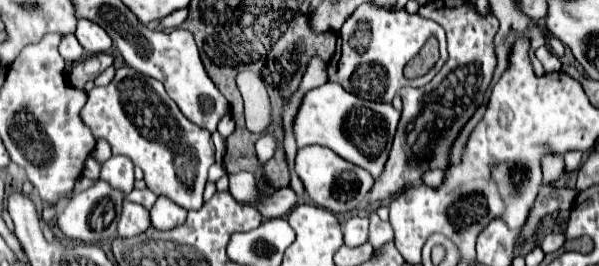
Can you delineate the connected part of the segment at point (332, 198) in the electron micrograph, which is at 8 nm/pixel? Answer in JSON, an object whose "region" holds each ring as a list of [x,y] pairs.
{"region":[[[309,145],[309,147],[303,147],[297,151],[295,171],[297,171],[299,179],[303,181],[305,191],[311,197],[311,201],[333,213],[355,211],[363,203],[369,189],[373,187],[373,177],[365,169],[345,161],[335,151],[321,147],[321,145]]]}

